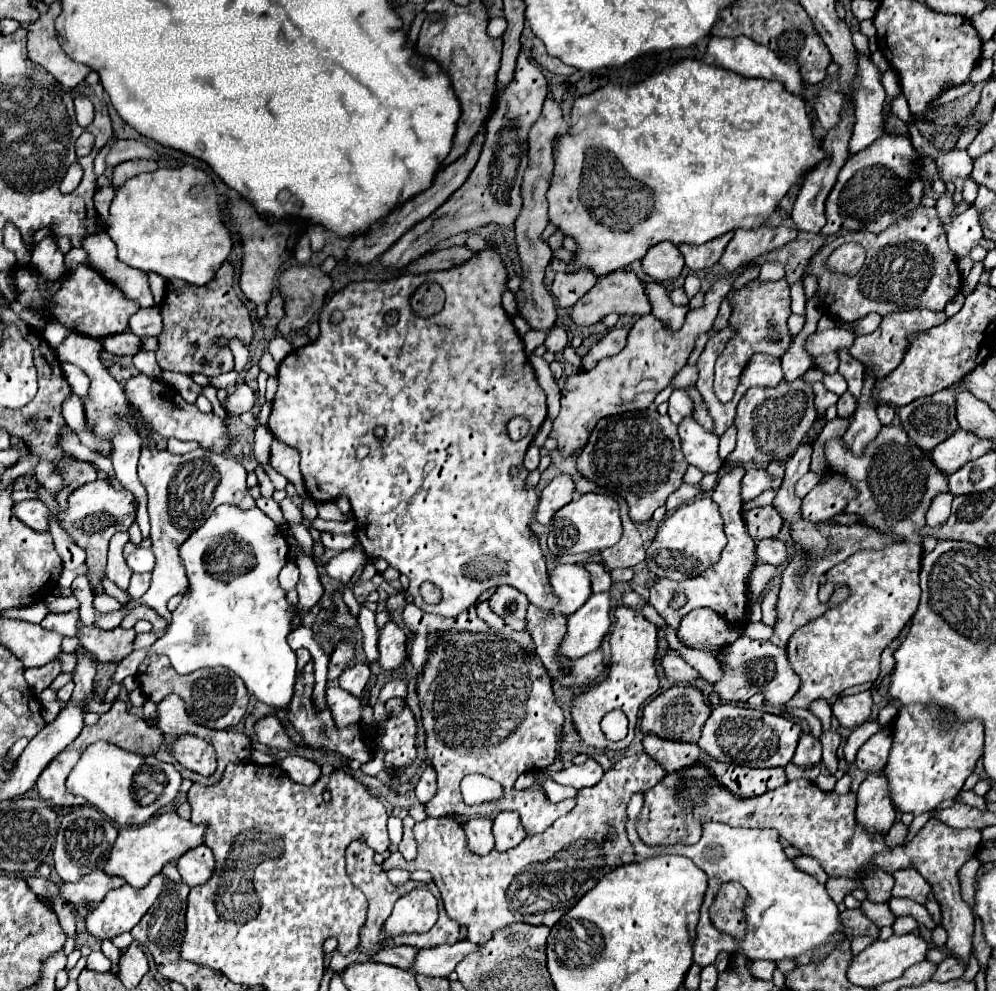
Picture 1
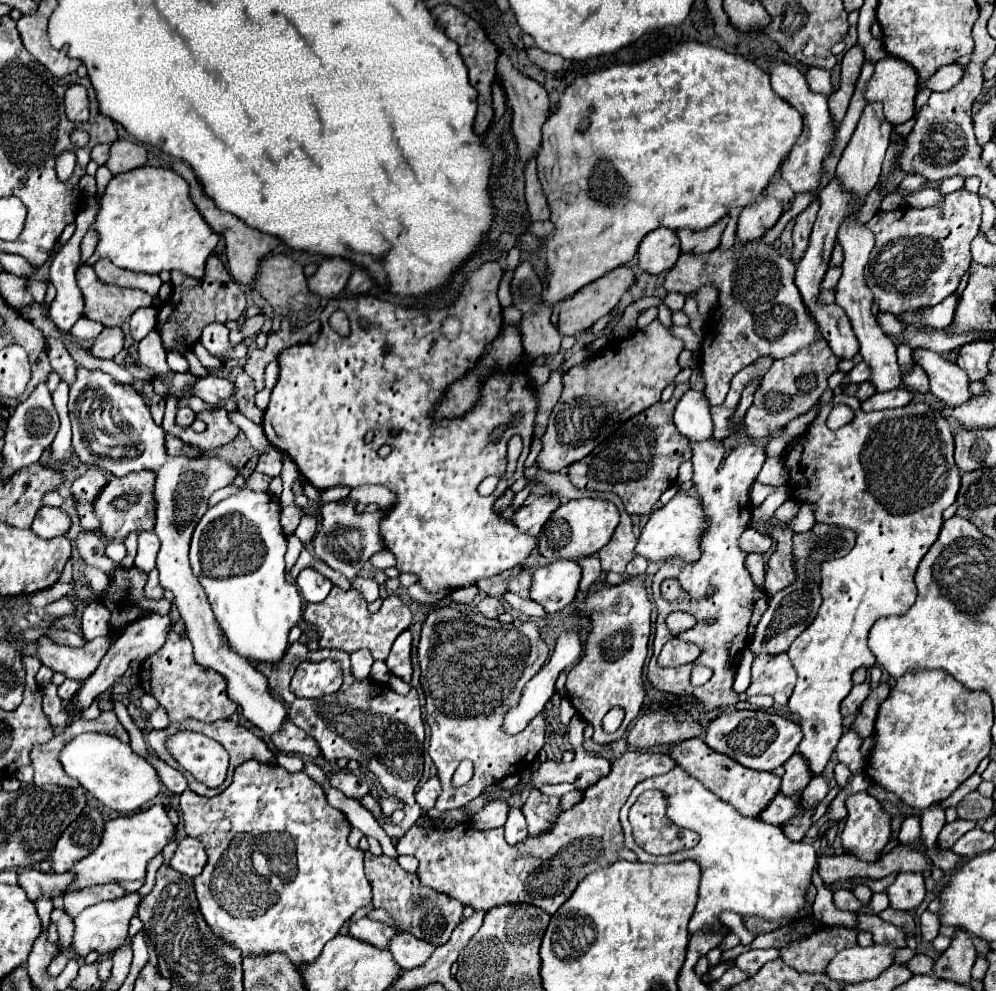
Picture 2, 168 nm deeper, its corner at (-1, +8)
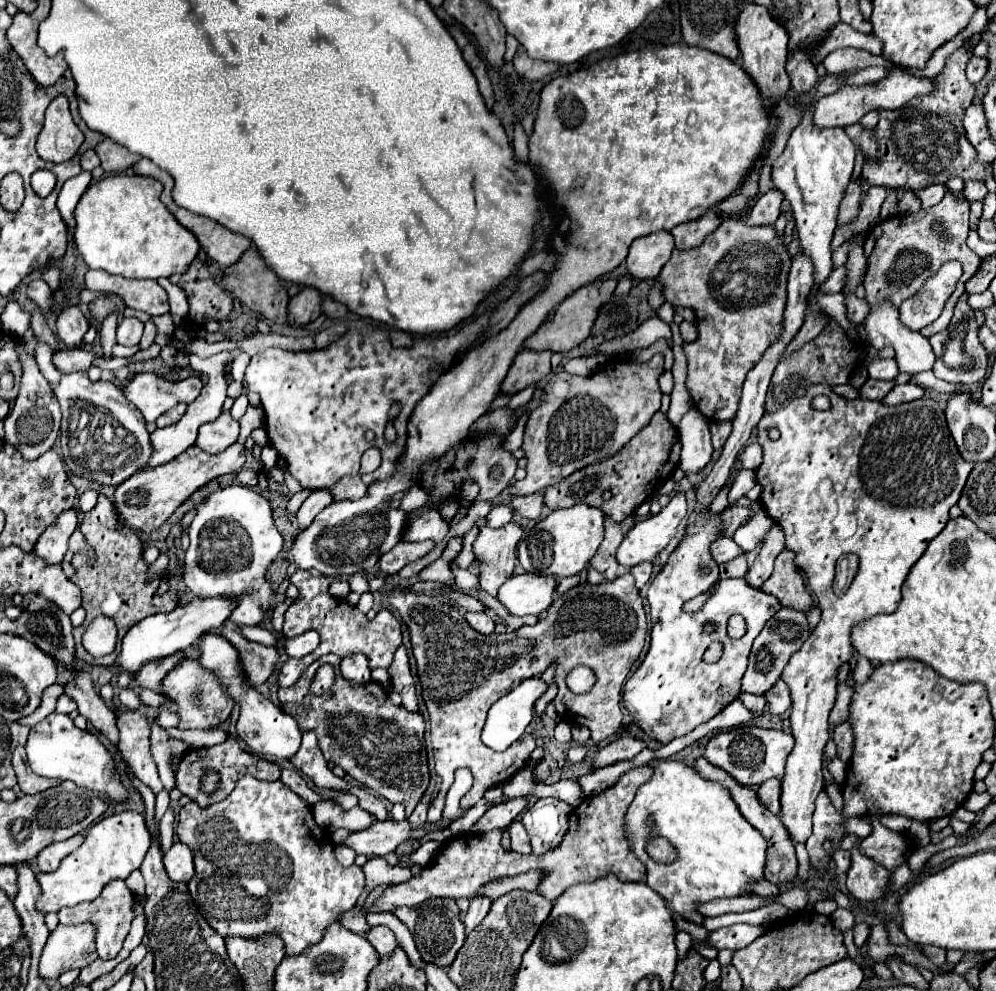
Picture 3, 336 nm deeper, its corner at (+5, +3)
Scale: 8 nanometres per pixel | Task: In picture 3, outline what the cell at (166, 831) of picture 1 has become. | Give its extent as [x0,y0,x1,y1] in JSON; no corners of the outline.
[37,811,151,913]

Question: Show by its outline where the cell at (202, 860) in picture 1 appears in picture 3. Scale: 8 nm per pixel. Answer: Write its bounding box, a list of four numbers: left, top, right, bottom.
[163,843,195,883]

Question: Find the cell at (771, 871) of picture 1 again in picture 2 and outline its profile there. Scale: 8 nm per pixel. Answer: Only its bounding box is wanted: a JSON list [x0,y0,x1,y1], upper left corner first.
[621,766,817,934]

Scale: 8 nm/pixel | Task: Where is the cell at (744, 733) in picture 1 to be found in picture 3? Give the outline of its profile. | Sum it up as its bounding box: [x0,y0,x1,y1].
[705,727,793,785]

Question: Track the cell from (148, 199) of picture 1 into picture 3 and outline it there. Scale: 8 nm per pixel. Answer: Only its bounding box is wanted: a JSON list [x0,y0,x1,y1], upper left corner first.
[75,175,201,279]

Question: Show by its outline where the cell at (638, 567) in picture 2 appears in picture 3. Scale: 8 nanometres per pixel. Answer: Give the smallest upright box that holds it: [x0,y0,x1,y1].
[631,563,653,589]

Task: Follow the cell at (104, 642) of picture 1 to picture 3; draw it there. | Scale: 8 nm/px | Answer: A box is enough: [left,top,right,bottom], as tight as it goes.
[161,657,235,731]

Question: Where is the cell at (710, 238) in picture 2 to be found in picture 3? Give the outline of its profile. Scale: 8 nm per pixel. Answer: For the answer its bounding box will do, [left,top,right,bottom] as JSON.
[671,209,723,249]

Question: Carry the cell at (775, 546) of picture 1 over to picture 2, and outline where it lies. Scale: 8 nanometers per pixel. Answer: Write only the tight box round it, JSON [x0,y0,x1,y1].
[739,528,771,554]

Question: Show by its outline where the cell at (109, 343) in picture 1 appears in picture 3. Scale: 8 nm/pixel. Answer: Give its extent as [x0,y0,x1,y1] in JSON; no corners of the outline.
[53,347,95,373]

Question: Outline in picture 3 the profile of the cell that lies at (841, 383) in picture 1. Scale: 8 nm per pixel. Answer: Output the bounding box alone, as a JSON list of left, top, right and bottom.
[869,359,897,381]

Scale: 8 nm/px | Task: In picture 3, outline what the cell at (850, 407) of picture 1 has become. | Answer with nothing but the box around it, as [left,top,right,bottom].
[859,379,893,399]

